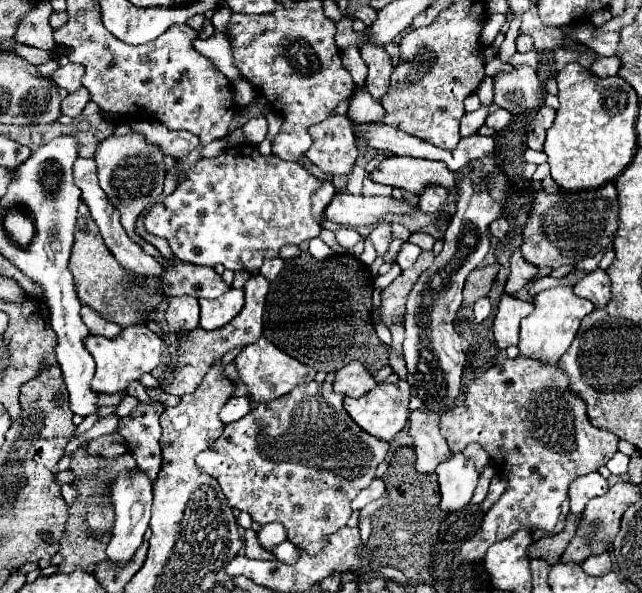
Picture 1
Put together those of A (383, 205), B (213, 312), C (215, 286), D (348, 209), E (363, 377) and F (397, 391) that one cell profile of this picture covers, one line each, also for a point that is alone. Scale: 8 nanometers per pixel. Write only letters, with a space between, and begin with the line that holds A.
A D
B
C
E
F

